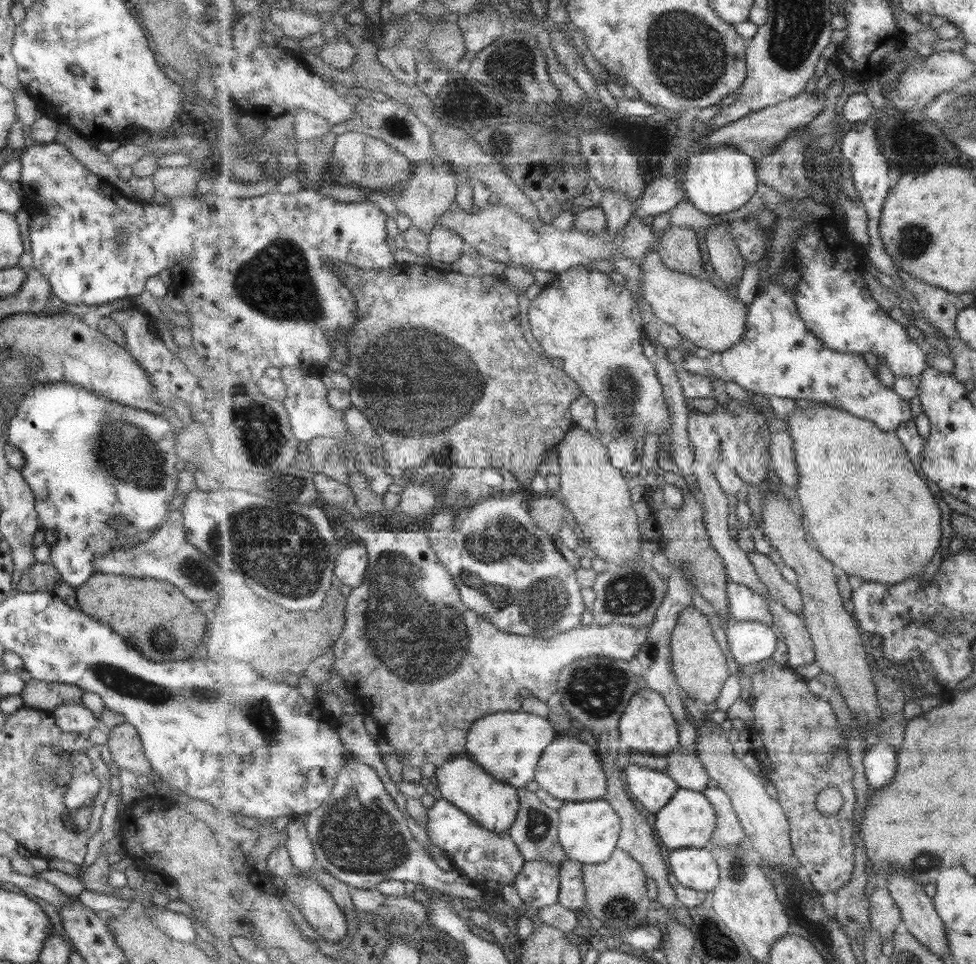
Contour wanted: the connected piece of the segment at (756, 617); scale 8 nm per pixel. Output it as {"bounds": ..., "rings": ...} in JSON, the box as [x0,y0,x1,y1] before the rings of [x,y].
{"bounds":[728,579,774,626],"rings":[[[728,579],[729,614],[738,621],[759,621],[773,626],[774,615],[766,598],[743,583]]]}

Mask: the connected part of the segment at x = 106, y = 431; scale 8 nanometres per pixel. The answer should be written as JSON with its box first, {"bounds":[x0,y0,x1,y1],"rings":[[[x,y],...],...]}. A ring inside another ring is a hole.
{"bounds":[6,382,180,589],"rings":[[[58,382],[48,385],[35,385],[22,396],[21,400],[16,404],[14,413],[7,418],[6,434],[8,443],[19,449],[22,454],[24,461],[19,471],[23,476],[23,481],[32,492],[32,497],[34,498],[33,508],[37,515],[38,526],[43,526],[46,531],[49,530],[55,535],[53,544],[48,545],[50,551],[47,562],[51,563],[51,566],[59,573],[61,581],[75,589],[81,586],[86,581],[86,578],[96,572],[92,561],[94,558],[117,549],[117,547],[111,546],[115,540],[139,535],[146,532],[146,530],[157,529],[164,521],[166,512],[168,512],[169,500],[177,494],[177,473],[180,466],[175,452],[176,436],[174,435],[172,424],[163,415],[110,401],[103,395],[93,394],[90,390],[76,384]],[[117,515],[125,517],[126,524],[122,524],[120,528],[108,526],[106,520]]]}

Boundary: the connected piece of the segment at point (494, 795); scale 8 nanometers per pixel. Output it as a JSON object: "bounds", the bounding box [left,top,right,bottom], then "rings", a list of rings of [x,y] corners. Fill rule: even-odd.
{"bounds":[435,756,520,833],"rings":[[[456,756],[452,758],[443,766],[436,767],[435,776],[442,798],[465,811],[487,830],[497,833],[508,832],[518,818],[520,808],[518,788],[489,774],[472,757]]]}

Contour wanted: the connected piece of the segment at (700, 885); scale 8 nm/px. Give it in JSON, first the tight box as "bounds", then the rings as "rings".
{"bounds":[668,848,720,894],"rings":[[[709,848],[675,849],[668,861],[676,880],[687,888],[711,894],[720,883],[718,859]]]}

